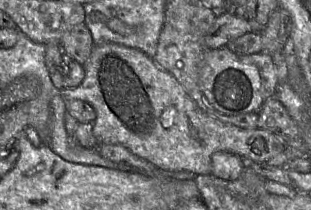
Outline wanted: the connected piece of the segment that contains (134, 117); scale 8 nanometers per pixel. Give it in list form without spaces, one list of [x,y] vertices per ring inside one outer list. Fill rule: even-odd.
[[[116,43],[94,46],[84,64],[84,71],[84,79],[78,86],[61,89],[58,94],[65,101],[79,99],[92,105],[96,113],[92,132],[98,147],[103,144],[119,144],[158,168],[188,171],[195,175],[212,174],[211,156],[217,151],[235,154],[248,164],[265,165],[287,147],[279,136],[265,129],[239,128],[209,116],[197,106],[172,74],[160,68],[153,58],[139,49]]]

